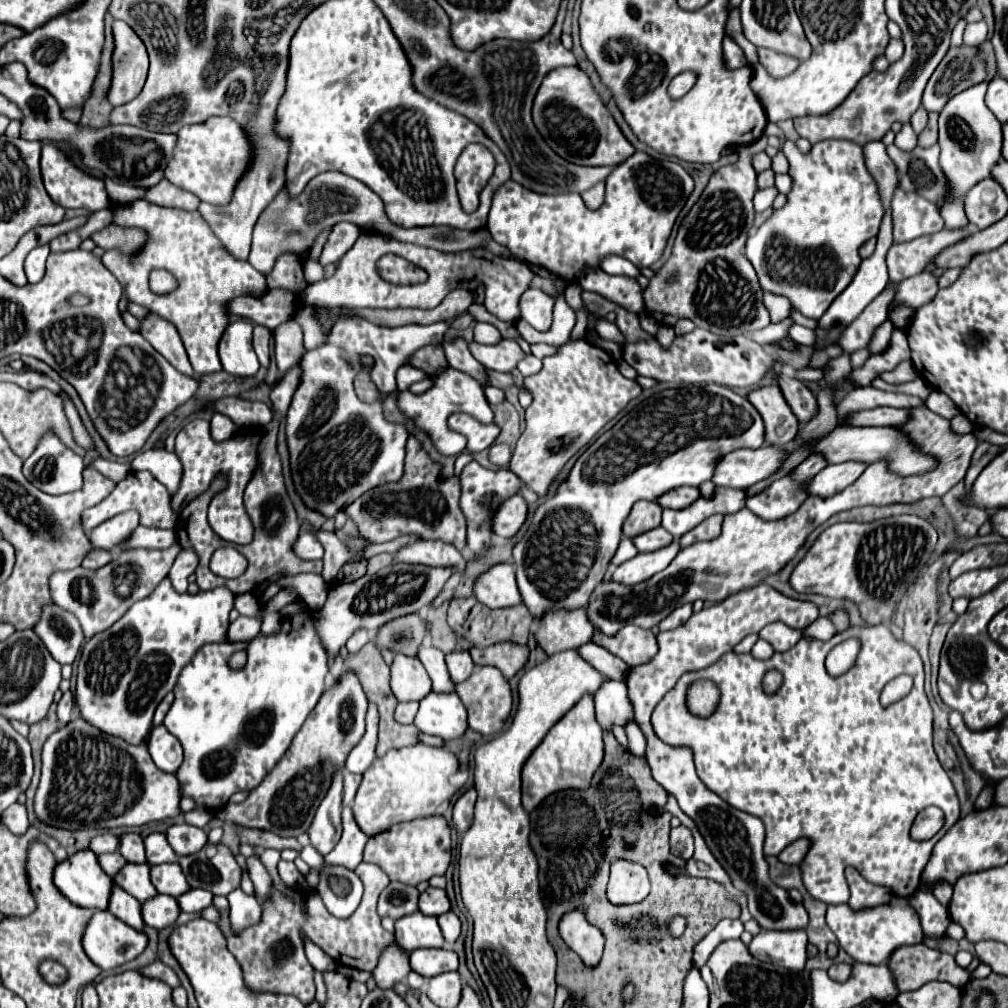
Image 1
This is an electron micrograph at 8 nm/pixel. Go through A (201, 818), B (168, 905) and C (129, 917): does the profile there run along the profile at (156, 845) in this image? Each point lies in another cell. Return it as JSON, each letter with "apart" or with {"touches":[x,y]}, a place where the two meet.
{"A":"apart","B":"apart","C":"apart"}

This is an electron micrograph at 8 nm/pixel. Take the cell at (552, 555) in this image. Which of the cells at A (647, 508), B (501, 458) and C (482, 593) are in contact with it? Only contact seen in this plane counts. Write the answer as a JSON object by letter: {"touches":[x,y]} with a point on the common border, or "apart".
{"A":{"touches":[629,514]},"B":"apart","C":{"touches":[516,581]}}

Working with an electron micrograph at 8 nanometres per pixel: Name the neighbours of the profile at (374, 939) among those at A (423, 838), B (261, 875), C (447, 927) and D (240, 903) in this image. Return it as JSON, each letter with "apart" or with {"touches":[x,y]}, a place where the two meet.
{"A":{"touches":[379,867]},"B":{"touches":[268,893]},"C":"apart","D":{"touches":[248,925]}}

